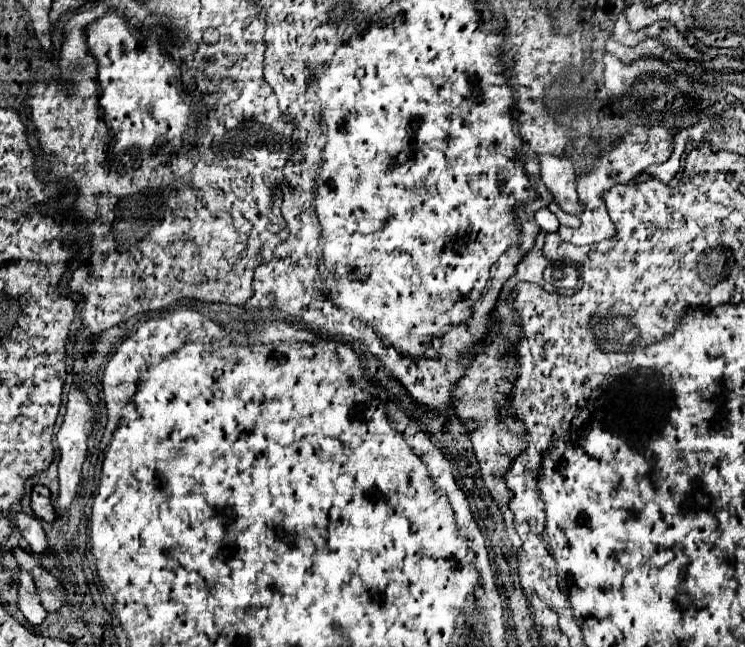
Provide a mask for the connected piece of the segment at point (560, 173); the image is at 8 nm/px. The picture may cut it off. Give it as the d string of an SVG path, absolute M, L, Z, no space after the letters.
M550 154L538 156L540 162L540 178L550 190L554 202L568 214L580 210L576 196L576 174L574 166L568 158L558 158Z

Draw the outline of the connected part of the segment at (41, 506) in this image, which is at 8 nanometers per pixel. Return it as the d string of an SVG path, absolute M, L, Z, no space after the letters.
M36 484L32 488L32 496L30 496L30 506L34 510L34 514L38 518L44 518L46 522L52 522L56 518L54 514L54 506L52 506L52 498L50 498L50 490L42 484Z

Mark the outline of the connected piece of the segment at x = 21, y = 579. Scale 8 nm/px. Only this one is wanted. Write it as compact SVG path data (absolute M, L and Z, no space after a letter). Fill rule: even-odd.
M20 568L16 584L18 584L18 610L32 626L38 626L46 618L46 610L40 604L32 576Z

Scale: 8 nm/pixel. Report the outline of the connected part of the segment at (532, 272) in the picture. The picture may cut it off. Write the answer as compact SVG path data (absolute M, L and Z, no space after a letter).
M540 230L538 236L536 236L536 242L534 242L534 248L532 248L530 252L526 252L526 256L518 262L516 274L506 280L506 284L504 284L504 288L502 288L502 292L500 292L500 298L502 298L502 300L506 300L506 296L512 292L512 288L514 288L518 282L534 282L534 284L544 286L542 272L544 272L544 268L552 266L550 260L546 262L546 258L542 258L544 236L546 236L546 232Z

